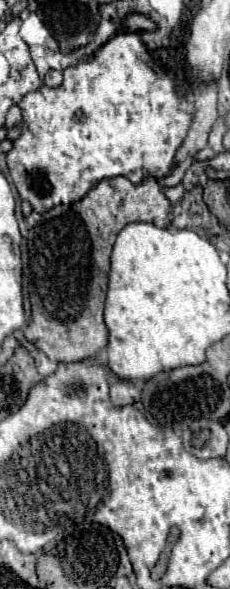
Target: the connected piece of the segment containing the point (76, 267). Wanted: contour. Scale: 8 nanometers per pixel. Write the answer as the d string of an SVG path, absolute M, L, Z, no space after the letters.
M123 176L101 180L91 188L81 202L65 210L51 210L43 214L43 222L37 224L29 236L29 298L33 308L33 320L25 330L25 338L45 352L51 360L57 362L79 362L93 360L97 352L107 346L107 326L103 322L103 304L107 292L107 272L109 272L109 254L119 230L131 222L151 222L159 228L171 224L173 212L171 202L163 196L161 186L155 178L145 178L143 184L133 184Z

